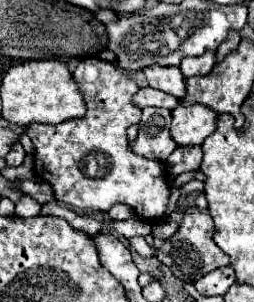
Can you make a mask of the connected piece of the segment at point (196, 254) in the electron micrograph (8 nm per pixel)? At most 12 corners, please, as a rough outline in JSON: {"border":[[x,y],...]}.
{"border":[[189,208],[157,250],[177,278],[211,272],[229,256],[209,212]]}

